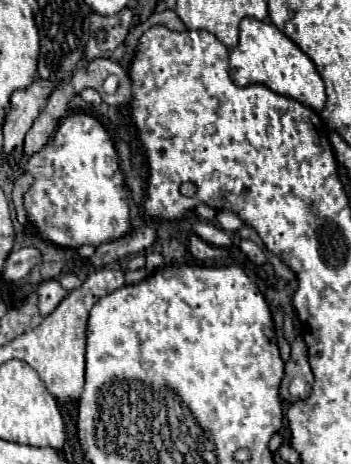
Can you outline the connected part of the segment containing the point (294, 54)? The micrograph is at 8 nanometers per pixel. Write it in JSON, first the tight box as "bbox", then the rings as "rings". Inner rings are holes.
{"bbox":[230,17,326,111],"rings":[[[244,17],[240,21],[240,41],[234,49],[230,49],[230,79],[238,87],[254,83],[266,85],[274,93],[292,97],[314,111],[322,111],[326,103],[324,81],[312,61],[280,29],[268,21],[258,21],[254,17]]]}

